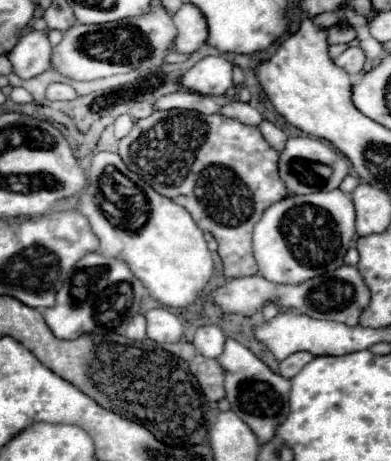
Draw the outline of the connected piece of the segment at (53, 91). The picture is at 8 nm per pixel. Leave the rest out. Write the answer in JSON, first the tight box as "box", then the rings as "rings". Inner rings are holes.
{"box":[46,84,78,100],"rings":[[[52,84],[46,90],[48,100],[74,100],[76,96],[78,96],[78,92],[70,84]]]}

